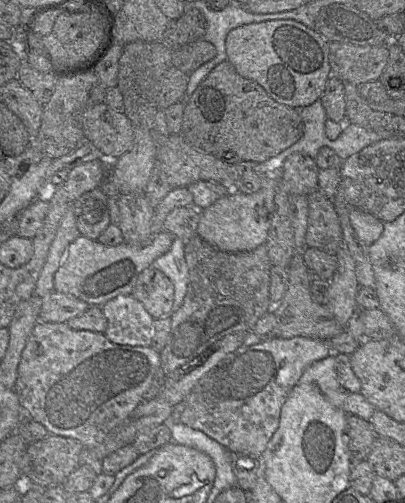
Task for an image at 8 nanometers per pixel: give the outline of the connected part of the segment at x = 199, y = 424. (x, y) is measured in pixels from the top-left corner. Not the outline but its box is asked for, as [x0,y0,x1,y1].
[177,337,332,457]

